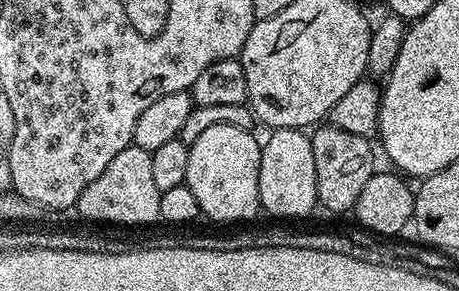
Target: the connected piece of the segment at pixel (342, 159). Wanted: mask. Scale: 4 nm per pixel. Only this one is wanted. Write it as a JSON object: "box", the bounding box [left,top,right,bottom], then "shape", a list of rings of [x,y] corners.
{"box":[309,126,375,213],"shape":[[[317,126],[312,129],[309,141],[315,154],[315,186],[317,187],[317,203],[329,212],[352,213],[355,202],[363,186],[367,186],[367,178],[375,171],[373,165],[373,148],[370,141],[359,134],[347,134],[347,130],[332,126]]]}

